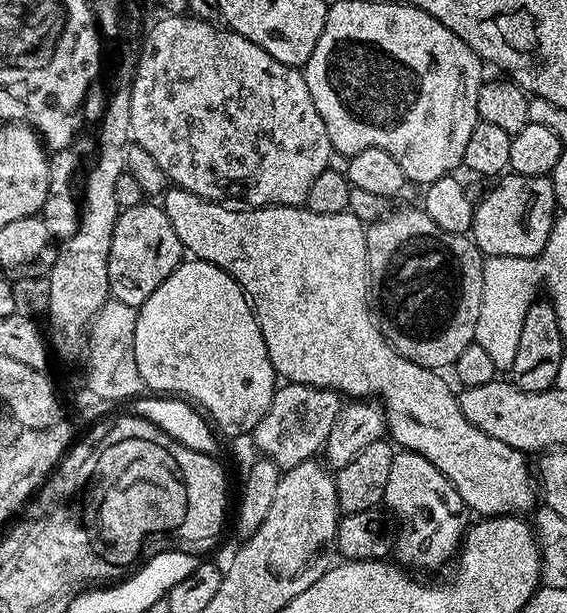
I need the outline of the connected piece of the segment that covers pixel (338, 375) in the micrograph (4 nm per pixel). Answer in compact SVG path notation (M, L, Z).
M172 186L170 190L162 196L161 206L169 217L169 222L173 225L177 237L181 237L181 245L183 248L190 252L194 258L204 259L205 262L217 265L222 271L229 273L229 277L233 277L241 284L243 290L247 292L247 298L251 300L251 306L255 313L255 320L261 329L261 337L265 337L265 349L269 353L269 361L273 365L275 374L280 380L289 383L304 383L310 387L324 387L330 391L337 391L340 396L350 397L355 401L367 401L372 397L381 401L383 418L387 421L387 435L389 436L390 442L398 445L402 450L412 451L421 457L425 457L425 461L429 461L454 485L457 493L463 498L464 504L466 504L470 510L472 507L472 509L476 511L476 516L522 516L524 513L527 513L523 511L529 510L532 506L531 511L532 508L536 506L537 483L533 478L532 464L531 467L527 464L528 456L522 451L505 445L505 441L497 441L497 437L493 437L489 433L477 429L477 425L473 425L465 417L465 413L461 413L459 395L456 394L456 392L451 392L450 385L439 376L442 374L440 374L438 370L430 367L422 367L413 361L409 361L405 357L401 357L401 353L397 353L391 348L391 344L388 343L387 338L383 336L383 332L379 330L376 316L373 314L372 304L369 302L367 227L357 216L352 215L348 210L342 211L341 213L333 213L332 215L313 213L312 211L308 211L306 206L252 207L250 209L242 209L243 211L230 211L230 209L227 208L230 206L224 205L222 202L202 199L176 186Z

